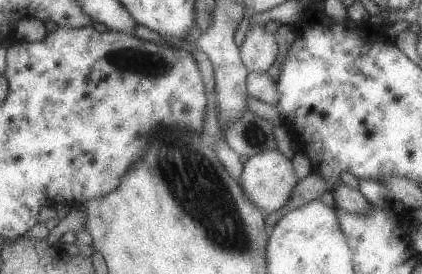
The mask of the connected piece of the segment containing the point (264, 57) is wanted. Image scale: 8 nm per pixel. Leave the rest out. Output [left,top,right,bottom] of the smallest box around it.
[240,25,277,72]

